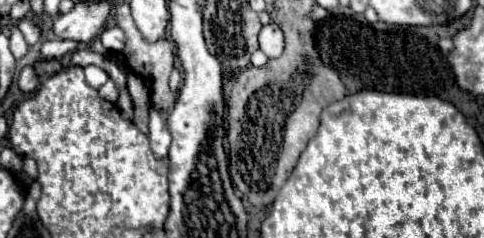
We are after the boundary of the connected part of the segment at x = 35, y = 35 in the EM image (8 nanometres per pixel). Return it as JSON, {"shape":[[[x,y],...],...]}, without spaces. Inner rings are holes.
{"shape":[[[26,17],[26,19],[18,21],[18,27],[24,33],[28,45],[34,45],[34,43],[38,43],[42,39],[42,27],[40,27],[40,23],[36,23],[36,21],[32,21],[32,19]]]}

